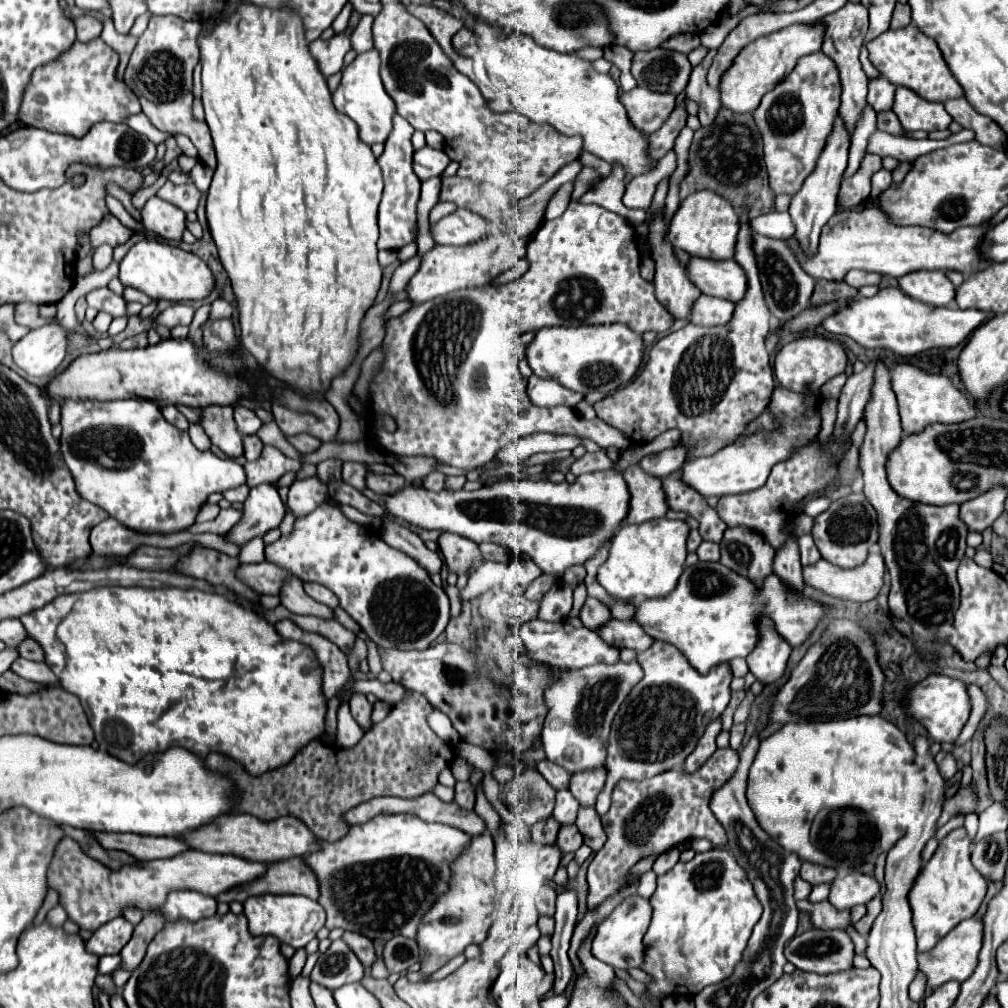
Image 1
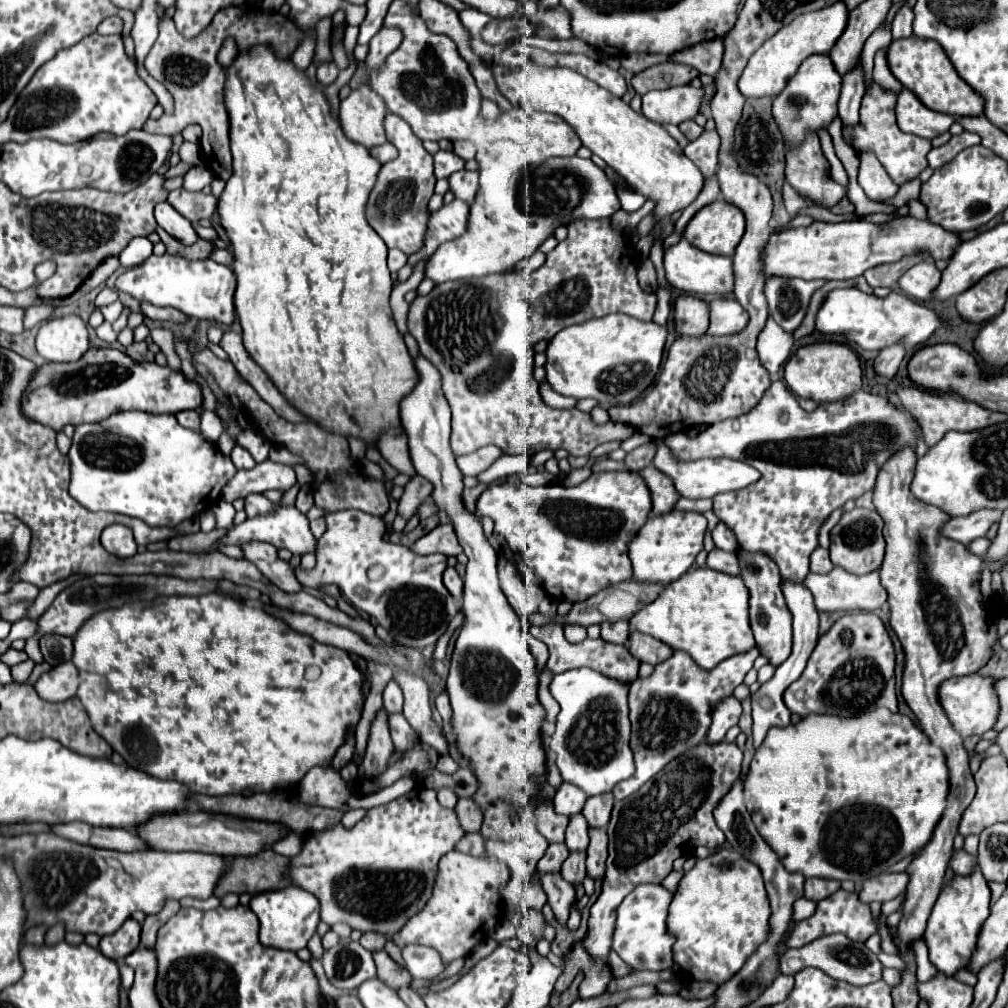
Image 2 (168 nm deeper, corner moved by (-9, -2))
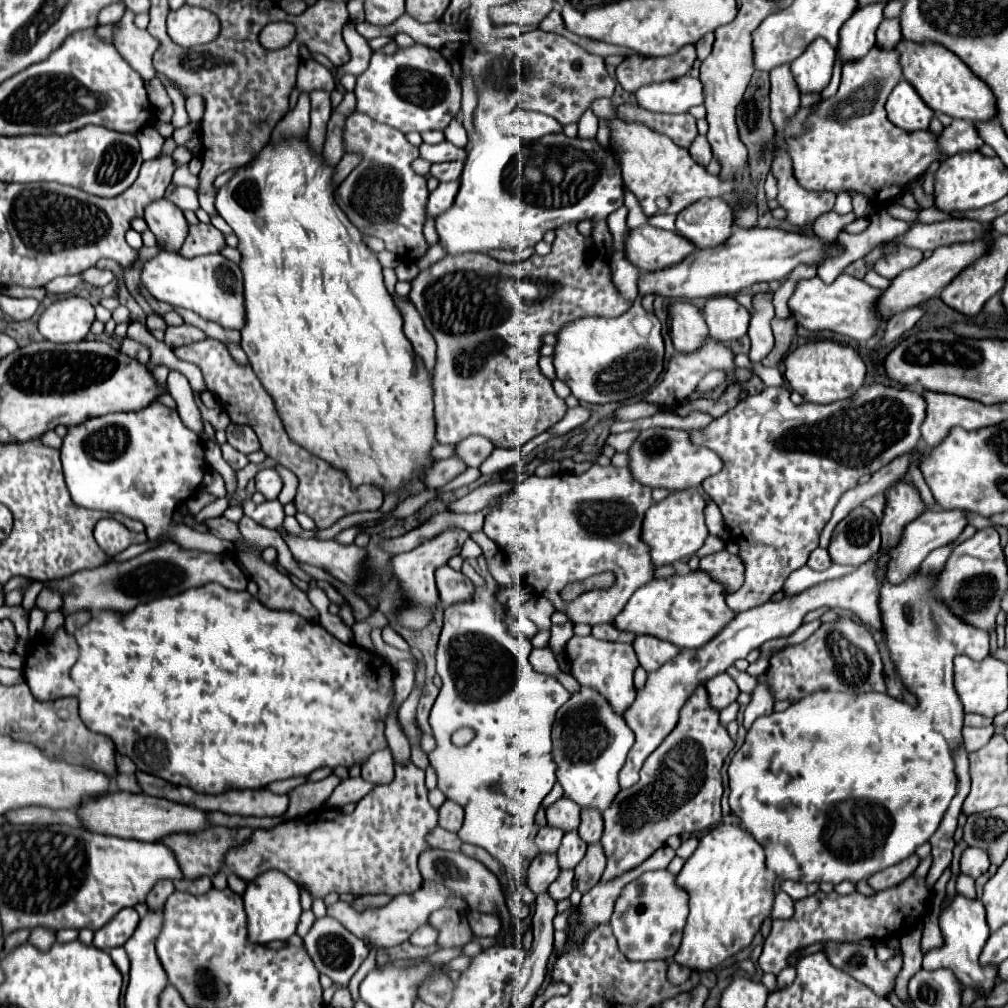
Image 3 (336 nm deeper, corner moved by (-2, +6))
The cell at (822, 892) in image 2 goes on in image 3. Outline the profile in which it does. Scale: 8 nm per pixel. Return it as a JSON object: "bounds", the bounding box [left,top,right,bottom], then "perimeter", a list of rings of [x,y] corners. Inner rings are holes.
{"bounds":[781,882,819,900],"perimeter":[[[783,882],[781,884],[781,890],[785,890],[793,900],[801,900],[801,898],[805,898],[805,896],[811,896],[813,892],[817,892],[819,890],[819,886],[817,886],[817,882],[813,882],[813,884],[799,884],[799,882]]]}

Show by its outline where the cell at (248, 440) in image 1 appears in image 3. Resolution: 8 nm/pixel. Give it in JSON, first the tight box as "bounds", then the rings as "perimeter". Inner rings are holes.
{"bounds":[227,424,261,454],"perimeter":[[[235,424],[227,426],[227,442],[233,448],[239,448],[243,454],[251,454],[261,448],[257,434],[249,426],[235,426]]]}

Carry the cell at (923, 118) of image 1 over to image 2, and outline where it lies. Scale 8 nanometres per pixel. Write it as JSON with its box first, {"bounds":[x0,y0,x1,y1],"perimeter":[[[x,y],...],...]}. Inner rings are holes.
{"bounds":[896,88,954,140],"perimeter":[[[904,88],[898,94],[898,102],[896,102],[896,122],[902,132],[932,140],[942,132],[946,132],[952,126],[954,118],[950,114],[942,114],[926,108],[914,92]]]}

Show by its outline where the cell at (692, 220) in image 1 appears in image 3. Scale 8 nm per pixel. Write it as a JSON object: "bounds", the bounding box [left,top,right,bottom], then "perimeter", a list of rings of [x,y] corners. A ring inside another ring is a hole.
{"bounds":[677,198,731,248],"perimeter":[[[721,198],[697,200],[677,214],[677,232],[697,248],[715,248],[731,236],[731,206]]]}

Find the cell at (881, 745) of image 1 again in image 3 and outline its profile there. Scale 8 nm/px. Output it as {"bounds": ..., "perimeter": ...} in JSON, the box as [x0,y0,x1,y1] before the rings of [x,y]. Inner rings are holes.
{"bounds":[729,692,957,890],"perimeter":[[[815,692],[807,698],[791,704],[785,712],[773,712],[769,716],[759,716],[757,722],[751,726],[751,730],[745,736],[743,746],[735,752],[729,764],[729,782],[731,782],[731,810],[741,818],[743,826],[753,834],[753,838],[763,846],[767,854],[767,866],[777,874],[775,890],[783,880],[793,882],[833,882],[839,884],[841,880],[863,880],[887,866],[893,866],[895,862],[901,862],[903,858],[911,856],[917,846],[927,842],[933,832],[937,830],[951,798],[957,792],[957,776],[953,772],[953,756],[949,754],[949,746],[945,738],[931,728],[931,722],[927,716],[917,712],[913,706],[891,698],[889,694],[861,694],[861,696],[849,696],[849,694],[831,694],[831,692]]]}

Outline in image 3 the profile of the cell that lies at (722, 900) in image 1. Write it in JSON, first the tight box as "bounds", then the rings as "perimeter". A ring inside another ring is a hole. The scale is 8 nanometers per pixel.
{"bounds":[673,824,777,970],"perimeter":[[[719,824],[709,830],[701,840],[693,856],[685,862],[683,870],[677,874],[677,886],[689,896],[689,918],[683,932],[681,946],[673,956],[677,964],[691,970],[713,970],[743,948],[747,948],[755,934],[759,932],[763,920],[771,914],[773,906],[773,882],[777,874],[767,868],[767,854],[759,842],[737,824]]]}

